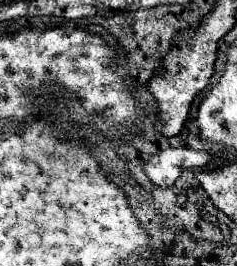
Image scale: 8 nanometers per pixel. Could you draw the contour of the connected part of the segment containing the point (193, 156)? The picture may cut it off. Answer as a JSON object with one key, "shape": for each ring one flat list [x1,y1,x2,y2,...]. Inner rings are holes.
{"shape":[[169,148,155,156,151,156,143,164,143,172,147,178,157,186,173,186,173,182,181,176,187,168,205,168,211,164,215,156,203,150,191,148]]}

